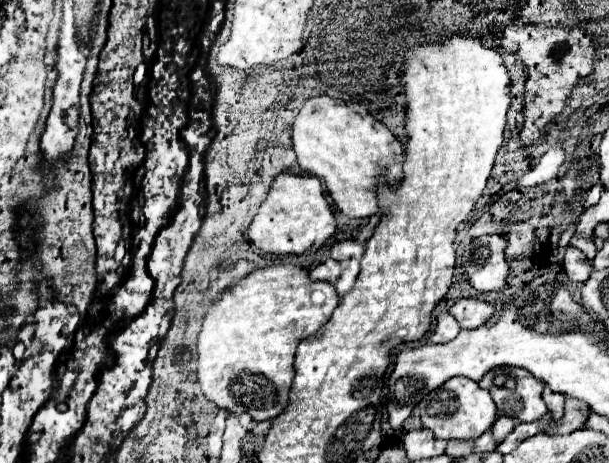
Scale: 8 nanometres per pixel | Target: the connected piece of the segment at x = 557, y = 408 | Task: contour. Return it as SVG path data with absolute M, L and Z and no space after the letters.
M544 389L544 393L542 393L542 397L544 397L544 403L546 403L546 407L550 409L550 413L552 413L552 419L556 421L558 417L562 417L562 407L564 407L564 397L562 395L558 395L558 393L554 393L552 389Z

